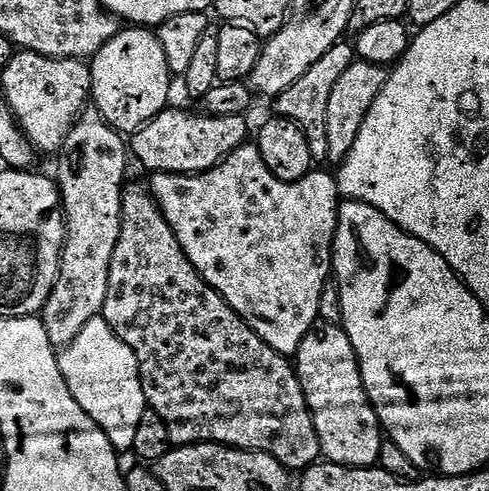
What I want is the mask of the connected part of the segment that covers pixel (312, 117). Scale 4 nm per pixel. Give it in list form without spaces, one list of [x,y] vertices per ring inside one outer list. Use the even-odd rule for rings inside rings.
[[[348,41],[336,43],[331,49],[327,49],[327,53],[323,53],[323,57],[319,57],[319,61],[315,61],[315,65],[311,65],[311,69],[307,69],[307,73],[303,73],[303,77],[299,77],[299,81],[295,81],[295,85],[291,85],[282,95],[272,100],[273,107],[277,110],[274,112],[280,118],[290,119],[295,125],[299,125],[299,129],[303,129],[311,145],[314,160],[325,161],[329,158],[327,153],[327,104],[331,98],[331,92],[335,90],[335,85],[339,82],[339,76],[345,70],[351,69],[353,62],[355,62],[354,44]]]

